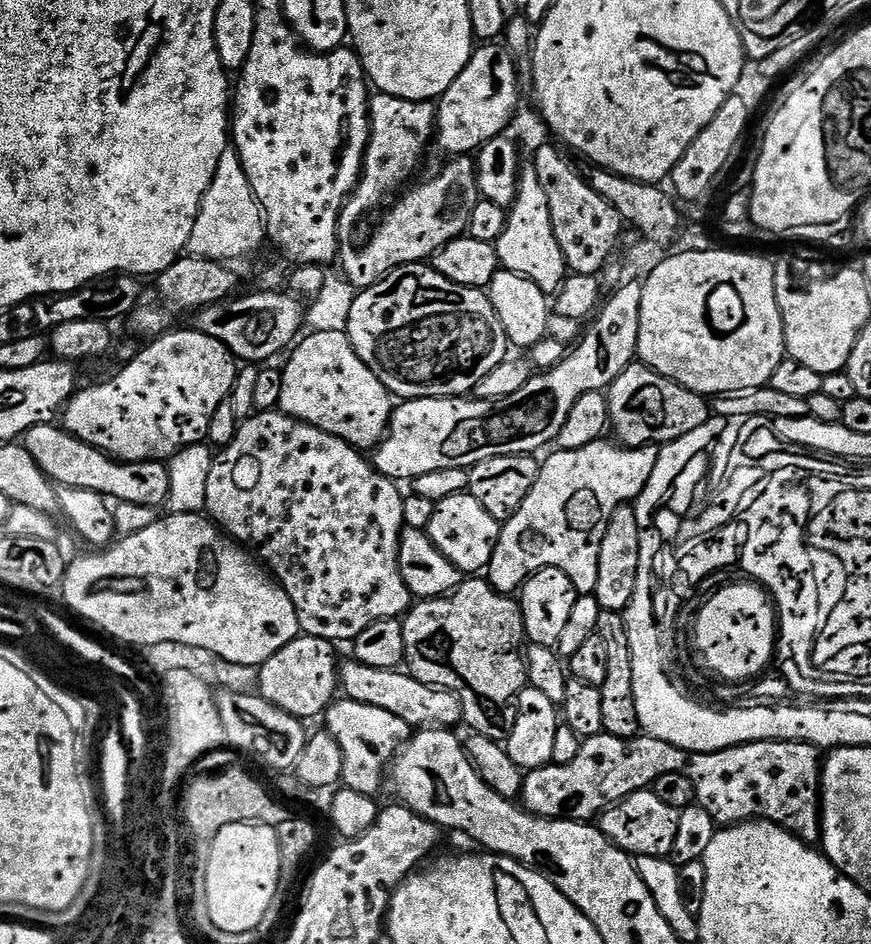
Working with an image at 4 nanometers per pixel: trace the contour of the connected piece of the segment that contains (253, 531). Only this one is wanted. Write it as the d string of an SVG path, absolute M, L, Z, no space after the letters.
M279 410L257 411L237 427L236 436L226 447L215 453L210 466L210 479L206 481L207 515L237 544L255 553L276 583L284 587L290 602L294 602L300 631L305 636L317 636L333 642L341 642L340 640L351 642L358 634L362 634L366 626L374 626L374 622L403 617L414 603L412 592L406 586L406 582L402 582L402 570L398 566L400 535L405 530L402 518L405 493L400 492L401 485L397 481L383 476L375 463L364 456L367 455L362 454L361 449L352 447L342 438L334 434L326 434L320 428L295 420Z

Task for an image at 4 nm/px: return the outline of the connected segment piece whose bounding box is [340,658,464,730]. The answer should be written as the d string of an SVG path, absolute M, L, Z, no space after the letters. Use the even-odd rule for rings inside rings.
M355 658L349 659L349 664L340 664L340 688L347 699L362 702L366 706L378 706L378 710L387 710L397 718L402 718L402 722L406 722L414 730L452 730L457 727L456 723L461 723L464 714L460 699L453 692L418 682L404 670L374 670L374 666L360 664Z

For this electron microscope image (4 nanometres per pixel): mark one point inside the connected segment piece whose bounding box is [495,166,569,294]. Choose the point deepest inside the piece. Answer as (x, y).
(528, 247)

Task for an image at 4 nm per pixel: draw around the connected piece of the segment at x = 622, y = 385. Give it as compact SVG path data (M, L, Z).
M640 362L629 364L627 370L607 389L606 395L611 431L616 431L615 439L626 448L641 448L647 444L666 445L672 440L682 438L682 434L690 434L690 430L698 430L698 426L702 426L710 418L710 404L705 397L678 386Z

